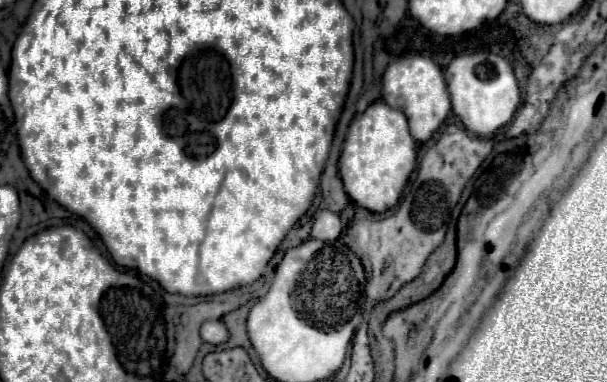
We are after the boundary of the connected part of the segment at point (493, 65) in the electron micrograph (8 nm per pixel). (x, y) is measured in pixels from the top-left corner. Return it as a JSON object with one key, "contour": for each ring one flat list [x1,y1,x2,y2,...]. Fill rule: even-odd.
{"contour":[[470,53,454,59,454,83,452,61,444,69,448,93,452,97,452,111,460,117,462,125,478,137,490,137,496,129,504,127,520,105,520,87,514,77,512,65,494,53]]}

